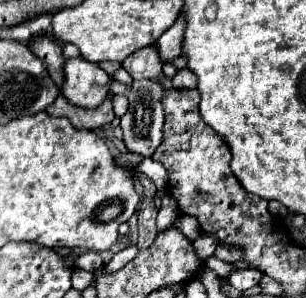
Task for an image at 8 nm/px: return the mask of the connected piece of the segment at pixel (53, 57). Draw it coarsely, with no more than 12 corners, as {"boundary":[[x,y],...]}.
{"boundary":[[34,35],[30,49],[62,87],[62,45]]}

